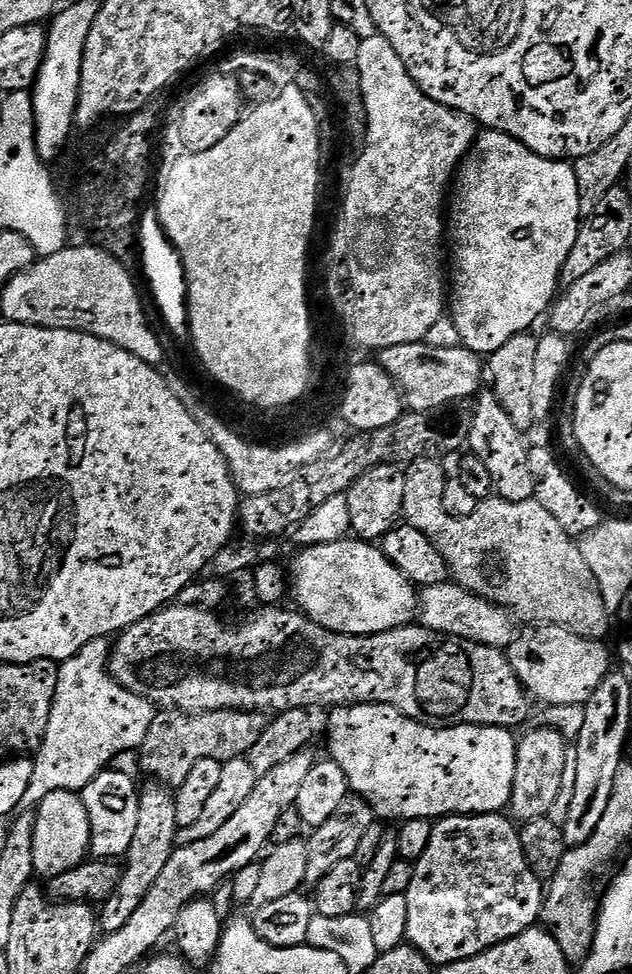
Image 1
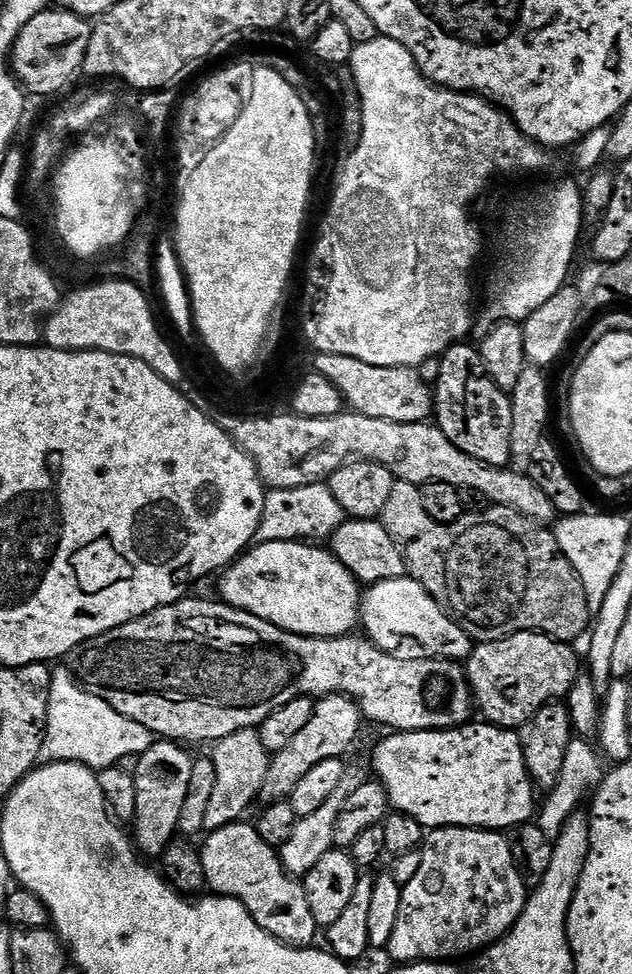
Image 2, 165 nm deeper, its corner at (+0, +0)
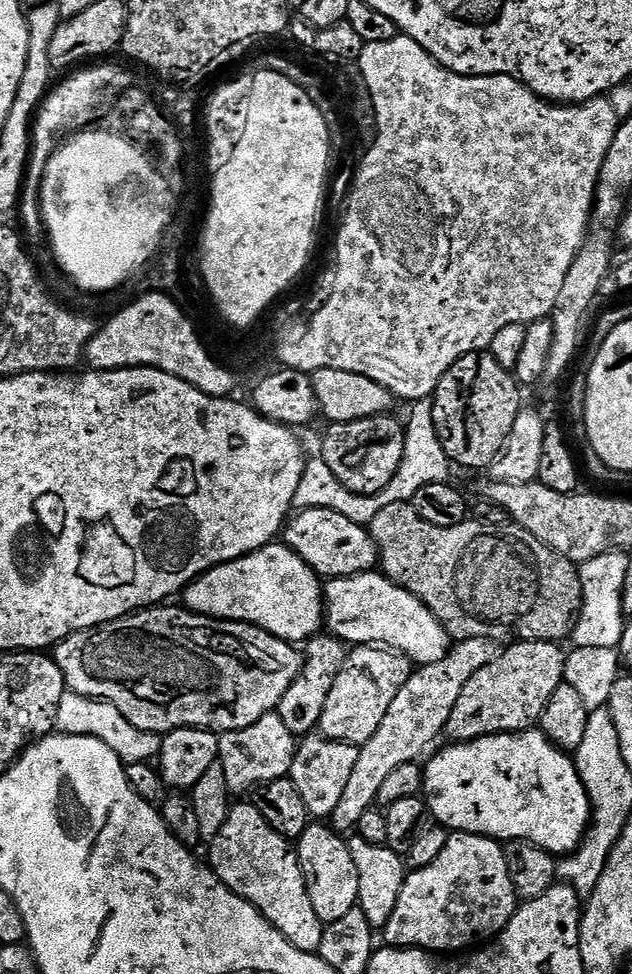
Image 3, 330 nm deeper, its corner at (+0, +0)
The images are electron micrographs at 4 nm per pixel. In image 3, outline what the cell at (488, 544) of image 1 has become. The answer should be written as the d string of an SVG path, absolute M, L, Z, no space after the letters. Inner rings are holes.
M405 502L403 504L382 506L382 510L378 510L378 514L374 514L370 531L376 543L376 549L380 552L378 564L382 569L383 575L387 576L389 580L393 580L398 587L406 588L409 592L413 592L434 613L438 618L438 622L442 622L442 626L448 631L448 635L452 637L453 641L459 642L482 638L493 642L499 642L499 640L504 640L503 642L519 642L521 640L560 642L563 641L563 636L565 639L573 629L573 623L577 618L577 613L582 603L582 582L580 581L577 565L566 559L562 554L547 548L538 538L534 538L534 534L530 534L526 529L517 526L515 523L485 524L479 518L469 518L458 526L443 528L426 522L416 513L416 507L411 502Z

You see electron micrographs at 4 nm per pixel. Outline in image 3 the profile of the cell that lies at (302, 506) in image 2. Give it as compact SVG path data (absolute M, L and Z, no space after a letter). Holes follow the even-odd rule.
M428 398L417 400L411 405L411 408L412 417L406 420L404 429L406 450L402 458L402 466L398 466L398 474L394 474L394 478L390 482L390 486L386 486L386 490L373 496L354 494L350 490L346 490L346 486L342 486L342 482L338 482L338 478L334 478L330 466L326 466L324 460L313 458L305 463L302 470L302 480L298 482L298 488L293 496L293 509L334 510L338 514L350 518L350 522L368 526L371 525L374 514L378 514L378 510L382 510L382 506L411 502L414 494L418 494L418 490L422 490L422 486L445 483L449 479L450 461L446 450L442 450L442 442L438 438L438 430L434 426L432 401Z

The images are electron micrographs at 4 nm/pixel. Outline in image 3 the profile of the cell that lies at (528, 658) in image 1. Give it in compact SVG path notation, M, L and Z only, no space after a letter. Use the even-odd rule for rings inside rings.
M521 640L507 645L504 653L493 655L491 662L482 666L462 686L462 694L458 694L458 702L454 702L454 710L450 710L448 727L446 729L447 739L452 742L467 742L477 740L489 734L502 732L522 732L531 729L537 723L546 710L546 702L550 702L550 694L558 690L560 684L565 683L564 661L565 649L560 649L559 643L551 640Z

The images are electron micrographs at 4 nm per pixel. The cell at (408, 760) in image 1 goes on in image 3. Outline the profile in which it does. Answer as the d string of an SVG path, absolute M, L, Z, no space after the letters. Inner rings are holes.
M525 730L522 732L502 732L499 734L489 734L478 738L477 740L470 740L467 742L452 742L447 745L449 748L441 750L437 756L429 755L427 757L428 765L425 763L422 768L424 776L424 786L422 795L428 805L428 811L431 819L437 820L440 824L445 824L446 827L452 828L453 833L469 832L475 836L490 836L493 840L507 842L509 840L529 840L540 847L553 854L571 854L575 852L576 847L580 845L581 840L584 839L584 833L588 829L590 823L590 805L588 803L588 795L586 794L580 775L576 769L573 757L562 749L557 748L556 745L551 744L544 733L539 730Z

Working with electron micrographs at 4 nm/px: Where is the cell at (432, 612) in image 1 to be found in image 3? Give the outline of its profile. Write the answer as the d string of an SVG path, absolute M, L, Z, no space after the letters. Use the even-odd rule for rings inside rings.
M379 571L337 576L323 585L326 628L348 646L383 646L401 652L413 665L433 664L446 656L454 641L438 618L413 592L400 588Z

